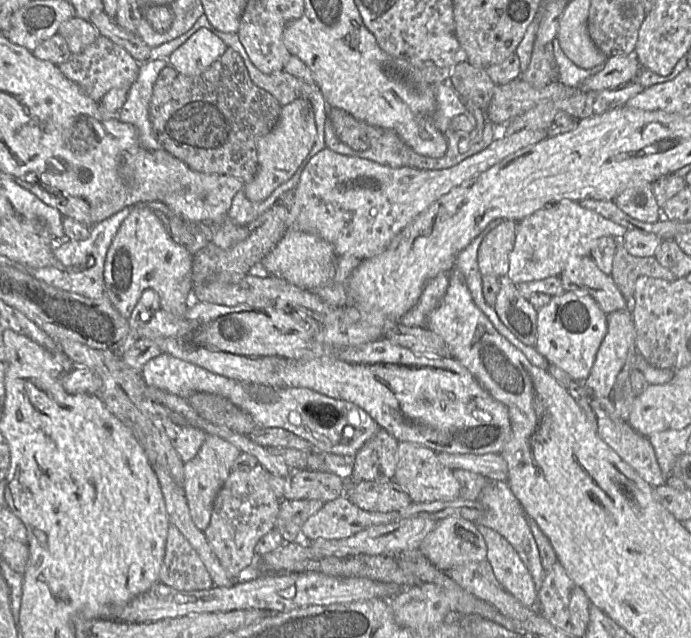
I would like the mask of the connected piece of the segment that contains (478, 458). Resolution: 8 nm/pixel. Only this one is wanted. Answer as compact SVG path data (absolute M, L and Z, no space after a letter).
M437 453L439 461L450 469L479 473L490 480L507 480L508 466L500 453L450 454Z

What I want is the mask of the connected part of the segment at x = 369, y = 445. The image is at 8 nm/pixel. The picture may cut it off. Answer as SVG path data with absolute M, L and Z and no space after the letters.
M380 427L352 458L347 481L389 481L394 478L399 441Z

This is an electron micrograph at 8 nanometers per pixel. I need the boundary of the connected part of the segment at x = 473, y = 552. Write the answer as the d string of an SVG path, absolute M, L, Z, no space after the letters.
M456 516L438 521L418 549L441 571L486 560L487 555L486 543L476 525Z

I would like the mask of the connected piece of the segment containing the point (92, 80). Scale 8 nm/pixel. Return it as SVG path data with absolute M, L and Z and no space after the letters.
M99 36L80 52L57 65L59 71L69 80L76 83L92 100L99 103L103 96L112 88L129 88L136 80L140 62L120 45L110 39Z

